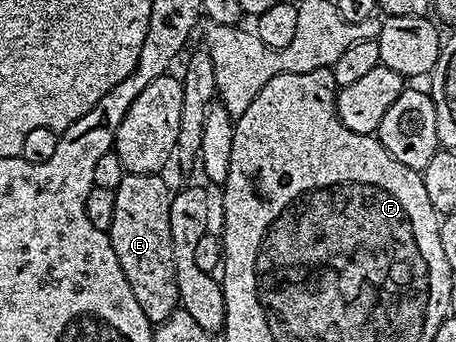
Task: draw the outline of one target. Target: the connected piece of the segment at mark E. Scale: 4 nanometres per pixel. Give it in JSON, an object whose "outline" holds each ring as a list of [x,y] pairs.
{"outline":[[[123,173],[120,184],[115,188],[116,208],[108,231],[110,243],[132,284],[136,304],[144,308],[144,316],[152,324],[159,324],[179,309],[176,288],[176,268],[172,248],[172,228],[170,227],[170,200],[172,186],[157,174]]]}

